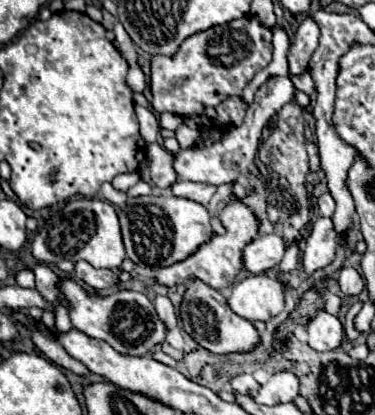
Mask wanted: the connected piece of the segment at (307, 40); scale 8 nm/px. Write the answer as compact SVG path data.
M305 19L293 39L293 45L289 49L287 61L289 61L289 75L301 75L307 71L307 63L317 49L319 43L319 27L315 21Z

